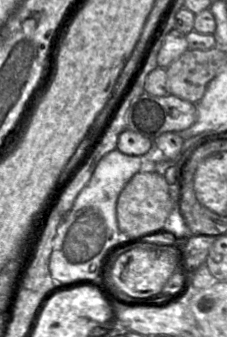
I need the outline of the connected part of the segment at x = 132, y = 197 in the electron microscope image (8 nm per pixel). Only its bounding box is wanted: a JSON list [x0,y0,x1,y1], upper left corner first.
[116,172,173,237]

